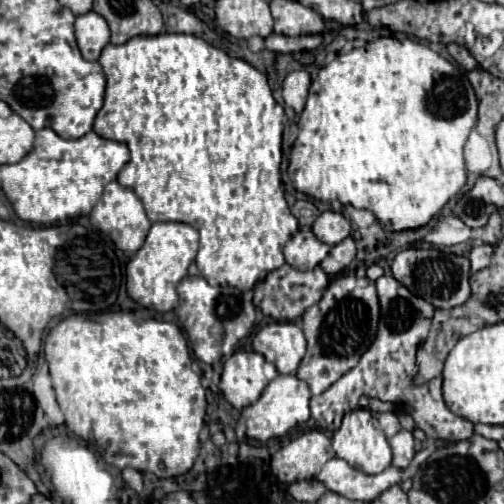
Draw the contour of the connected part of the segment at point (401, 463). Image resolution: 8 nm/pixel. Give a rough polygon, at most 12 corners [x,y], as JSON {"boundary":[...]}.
{"boundary":[[400,430],[388,442],[392,464],[406,468],[416,454],[412,432]]}

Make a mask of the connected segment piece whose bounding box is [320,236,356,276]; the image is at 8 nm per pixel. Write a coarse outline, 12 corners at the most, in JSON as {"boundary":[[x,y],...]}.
{"boundary":[[348,236],[330,248],[320,262],[336,276],[354,260],[356,246]]}

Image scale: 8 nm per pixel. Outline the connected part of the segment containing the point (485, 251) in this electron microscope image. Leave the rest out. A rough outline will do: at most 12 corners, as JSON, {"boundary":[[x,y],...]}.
{"boundary":[[474,246],[470,252],[472,272],[486,268],[492,260],[494,246]]}

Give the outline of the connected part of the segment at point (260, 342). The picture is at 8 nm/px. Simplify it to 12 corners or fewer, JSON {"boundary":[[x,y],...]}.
{"boundary":[[276,321],[252,346],[280,374],[294,374],[306,338],[294,322]]}

